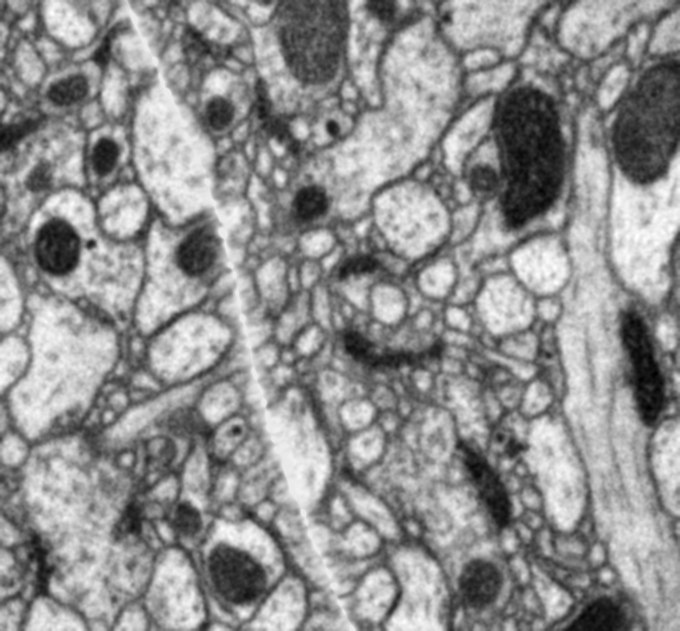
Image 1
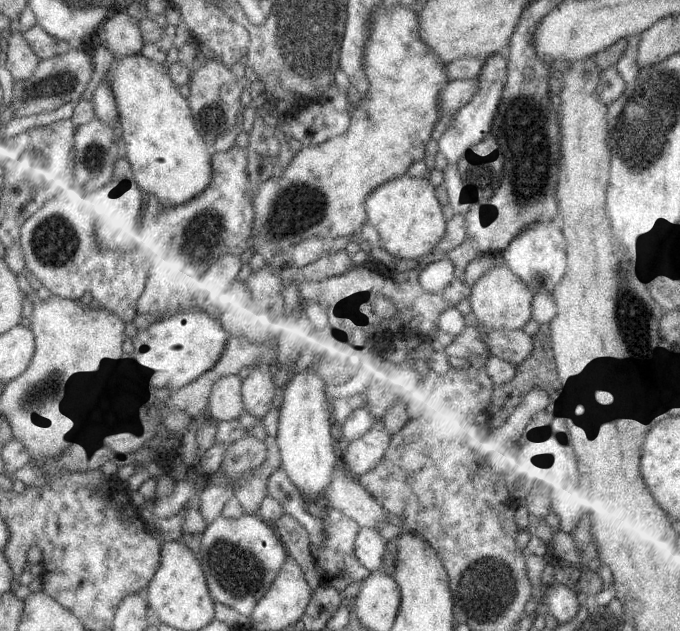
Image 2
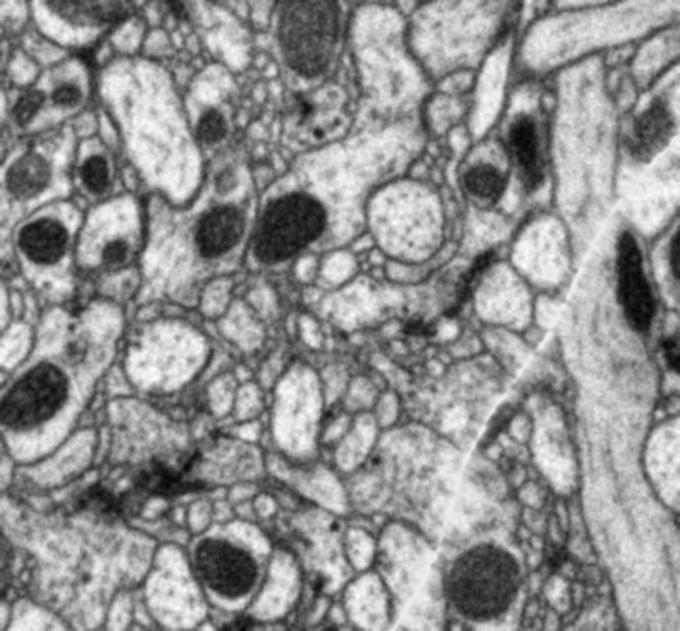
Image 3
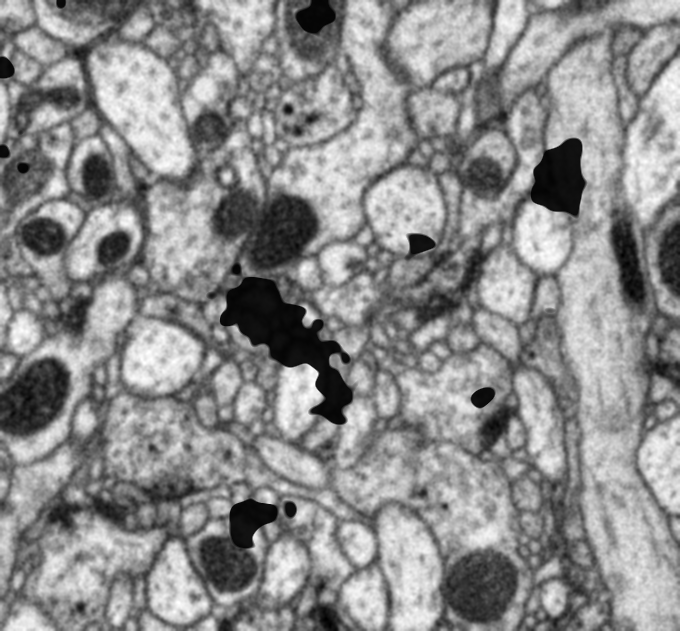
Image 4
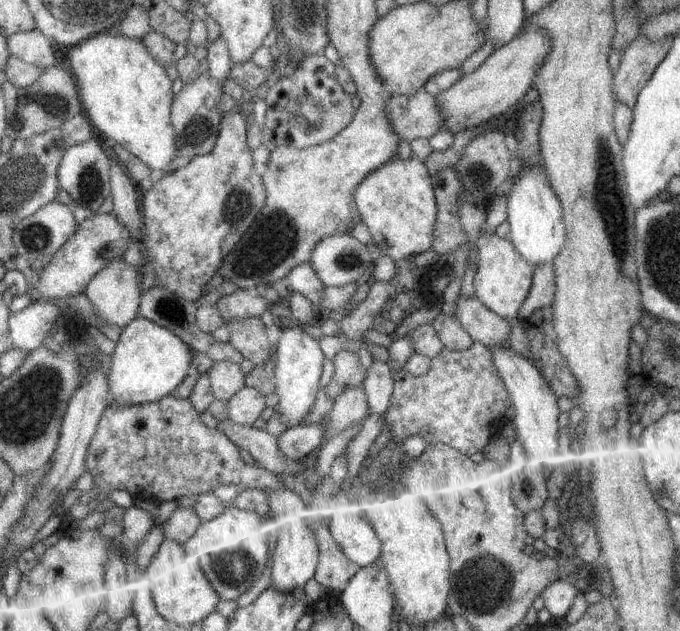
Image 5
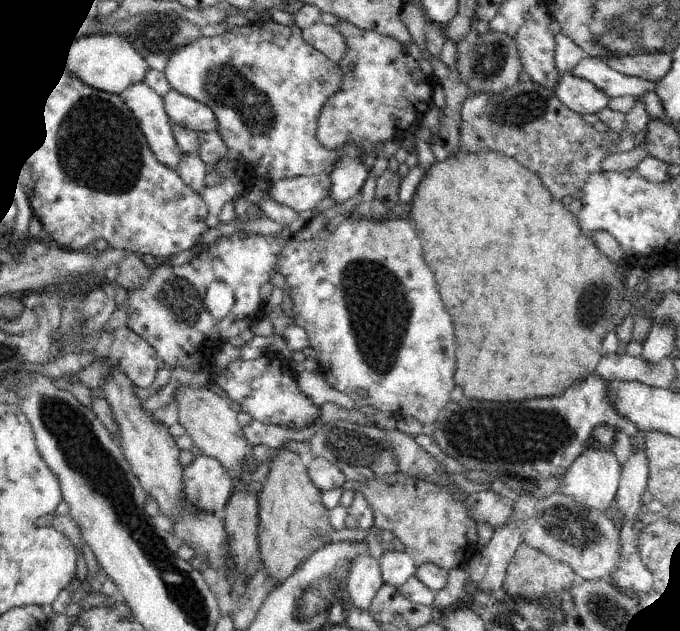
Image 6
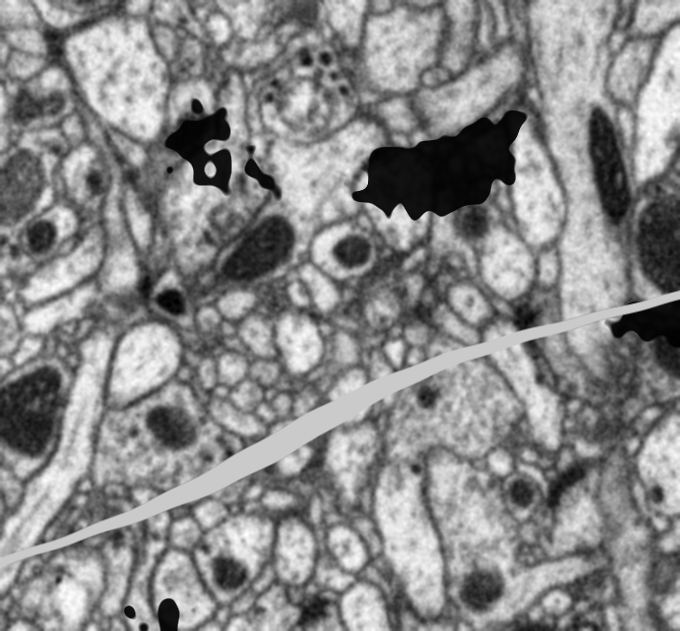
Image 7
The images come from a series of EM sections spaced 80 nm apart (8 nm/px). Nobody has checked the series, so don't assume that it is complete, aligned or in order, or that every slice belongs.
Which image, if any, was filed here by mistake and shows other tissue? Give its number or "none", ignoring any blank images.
6

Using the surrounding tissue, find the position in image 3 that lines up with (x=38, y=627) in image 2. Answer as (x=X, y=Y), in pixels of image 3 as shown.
(x=31, y=628)

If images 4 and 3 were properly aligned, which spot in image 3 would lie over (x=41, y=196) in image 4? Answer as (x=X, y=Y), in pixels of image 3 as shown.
(x=39, y=200)

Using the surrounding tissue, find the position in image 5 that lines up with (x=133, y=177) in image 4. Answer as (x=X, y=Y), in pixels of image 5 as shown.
(x=128, y=178)

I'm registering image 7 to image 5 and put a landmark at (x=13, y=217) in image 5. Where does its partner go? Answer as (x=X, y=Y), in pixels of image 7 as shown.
(x=17, y=214)

